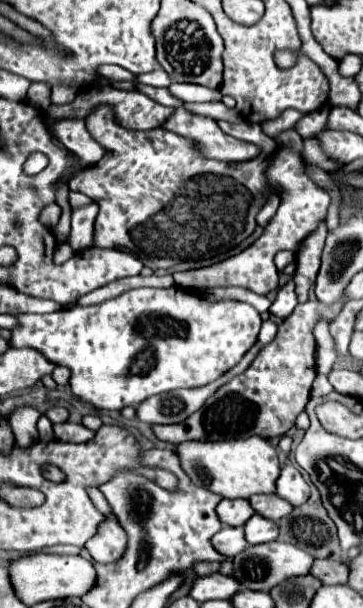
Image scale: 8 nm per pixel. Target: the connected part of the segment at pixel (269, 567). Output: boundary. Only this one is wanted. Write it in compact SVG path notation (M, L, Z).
M268 542L258 546L248 546L244 552L240 552L234 558L234 578L242 582L242 588L248 590L272 590L272 586L278 586L280 582L294 578L294 576L306 576L310 574L310 566L314 562L314 556L306 554L304 550L286 544L286 542Z

